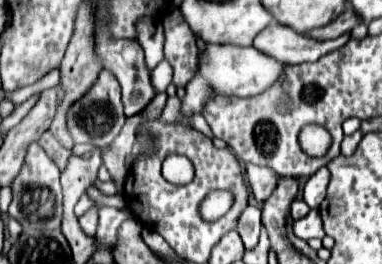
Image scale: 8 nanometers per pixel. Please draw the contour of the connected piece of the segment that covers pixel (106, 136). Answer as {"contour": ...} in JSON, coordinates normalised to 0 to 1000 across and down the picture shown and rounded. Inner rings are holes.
{"contour":[[[264,265],[249,318],[228,341],[228,356],[186,402],[186,417],[175,432],[175,485],[181,485],[181,508],[196,545],[233,538],[233,545],[270,561],[270,553],[285,553],[296,538],[296,523],[317,500],[327,455],[332,455],[332,439],[322,432],[317,326],[285,265]]]}

